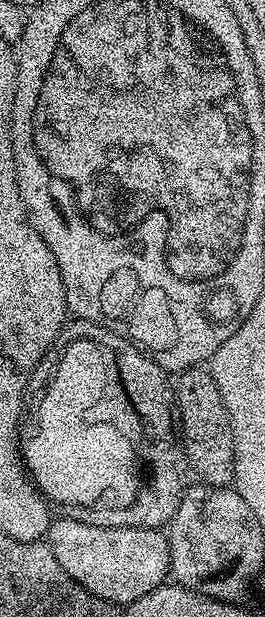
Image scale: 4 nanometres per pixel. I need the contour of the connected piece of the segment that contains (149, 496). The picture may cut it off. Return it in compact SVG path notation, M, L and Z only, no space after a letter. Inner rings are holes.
M82 321L81 326L70 325L64 331L65 342L76 338L95 340L96 343L105 342L112 345L112 351L117 350L118 361L121 364L122 377L125 386L132 395L133 402L138 410L145 414L149 426L149 455L146 468L148 474L141 484L138 499L135 500L127 511L127 522L130 526L148 526L150 528L164 527L173 519L179 508L179 500L187 489L185 474L187 475L186 457L182 443L179 441L178 431L175 429L175 394L171 389L171 382L167 379L166 371L161 369L158 362L153 361L139 346L134 346L128 338L122 336L116 329L104 324L94 324ZM70 329L70 330L69 330Z

